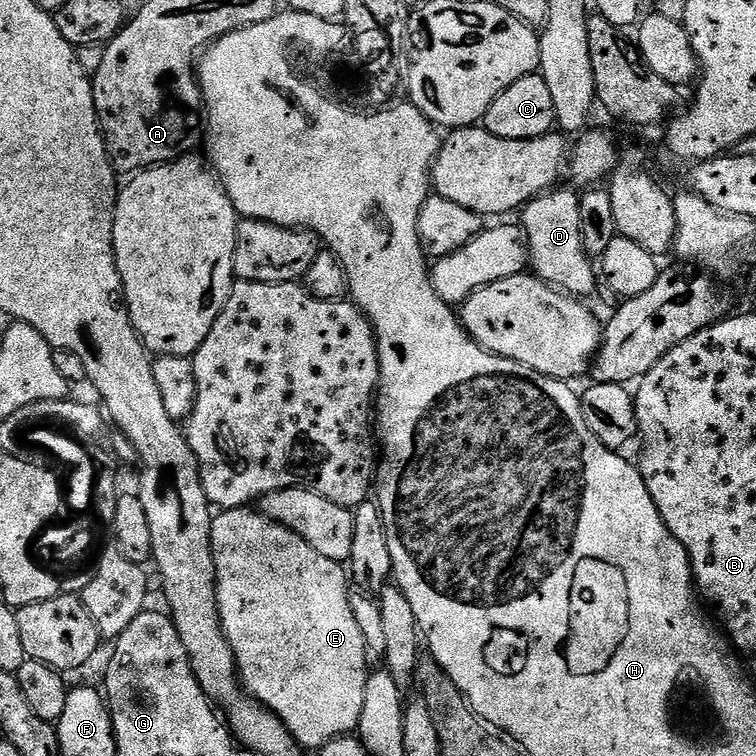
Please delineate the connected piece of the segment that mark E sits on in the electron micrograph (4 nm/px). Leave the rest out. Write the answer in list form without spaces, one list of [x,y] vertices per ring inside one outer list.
[[[251,507],[226,508],[213,515],[212,553],[216,571],[216,597],[220,611],[220,624],[224,627],[226,638],[234,650],[236,670],[240,673],[240,682],[244,691],[255,698],[259,704],[264,704],[286,725],[292,737],[300,743],[301,749],[319,750],[331,740],[355,733],[360,726],[362,702],[370,667],[366,660],[366,646],[362,632],[358,628],[357,619],[354,618],[354,611],[351,610],[350,576],[345,565],[334,562],[323,554],[318,554],[318,550],[314,550],[314,546],[310,546],[310,542],[306,542],[286,526],[277,524],[263,512],[253,510]]]

